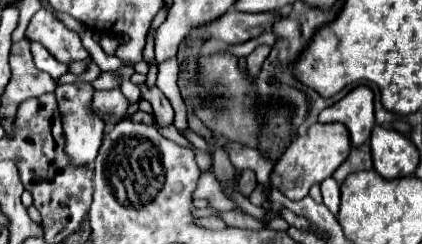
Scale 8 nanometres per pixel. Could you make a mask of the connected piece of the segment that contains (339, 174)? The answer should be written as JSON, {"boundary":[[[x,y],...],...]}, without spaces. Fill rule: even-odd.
{"boundary":[[[364,143],[362,147],[354,147],[348,155],[348,159],[334,171],[334,179],[338,183],[342,183],[350,173],[356,171],[364,171],[364,169],[372,169],[372,157],[370,157],[370,145]]]}

